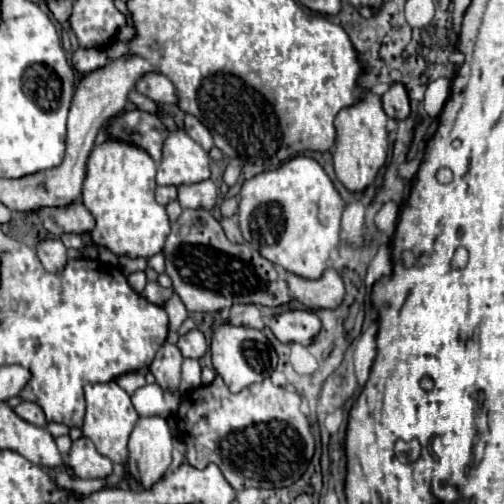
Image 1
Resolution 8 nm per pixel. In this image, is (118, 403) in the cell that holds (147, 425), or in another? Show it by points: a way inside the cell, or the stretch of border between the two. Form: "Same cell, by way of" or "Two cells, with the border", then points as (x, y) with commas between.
Two cells, with the border (126, 466), (126, 463), (129, 458), (128, 440), (130, 434), (132, 433), (132, 430), (134, 429), (135, 423), (139, 420), (139, 417)

